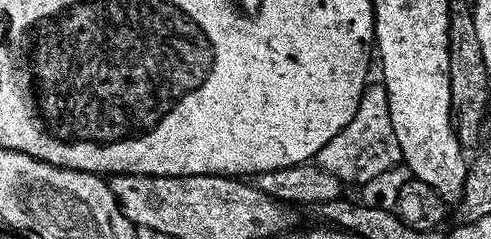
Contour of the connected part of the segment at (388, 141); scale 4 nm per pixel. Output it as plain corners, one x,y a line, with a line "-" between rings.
381,83
368,84
353,119
349,119
349,123
345,123
345,127
341,127
341,131
337,131
337,135
333,135
333,139
329,139
329,143
325,143
321,151
317,151
313,161
325,172
354,187
360,187
375,175
400,164
401,147
397,143
397,135
393,135
393,119
389,119
389,99

